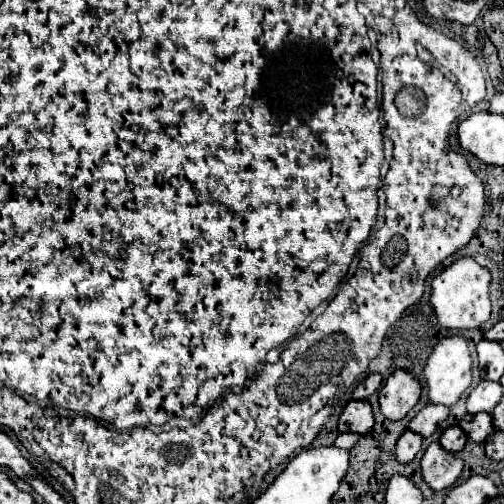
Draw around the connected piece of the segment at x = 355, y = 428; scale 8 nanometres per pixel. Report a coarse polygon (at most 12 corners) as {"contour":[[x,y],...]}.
{"contour":[[349,401],[339,433],[367,435],[373,413],[367,401]]}

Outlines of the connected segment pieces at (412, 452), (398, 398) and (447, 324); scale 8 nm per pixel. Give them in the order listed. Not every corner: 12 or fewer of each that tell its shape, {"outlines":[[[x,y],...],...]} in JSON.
{"outlines":[[[409,429],[399,437],[395,459],[411,463],[423,439]],[[395,371],[379,391],[385,419],[403,419],[419,401],[419,381]],[[475,259],[431,281],[429,303],[443,329],[489,321],[491,275]]]}

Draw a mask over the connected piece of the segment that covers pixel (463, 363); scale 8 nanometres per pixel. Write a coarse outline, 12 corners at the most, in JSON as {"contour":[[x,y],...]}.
{"contour":[[445,337],[423,369],[429,403],[451,407],[471,385],[463,337]]}

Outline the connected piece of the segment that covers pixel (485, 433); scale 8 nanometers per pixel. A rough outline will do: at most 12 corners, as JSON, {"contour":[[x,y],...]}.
{"contour":[[467,413],[459,427],[475,443],[493,431],[489,413]]}

